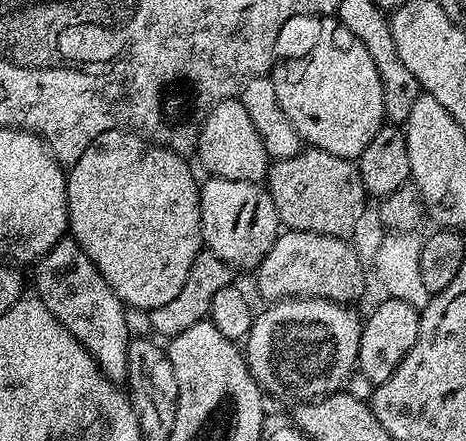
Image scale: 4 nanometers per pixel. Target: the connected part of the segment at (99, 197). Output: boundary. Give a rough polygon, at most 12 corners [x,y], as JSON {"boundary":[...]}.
{"boundary":[[127,129],[65,179],[68,232],[131,308],[203,252],[182,154]]}

